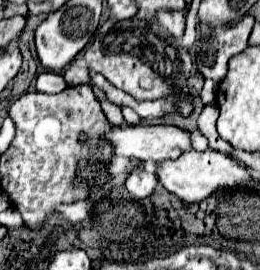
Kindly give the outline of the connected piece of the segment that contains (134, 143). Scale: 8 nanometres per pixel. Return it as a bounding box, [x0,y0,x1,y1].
[102,124,190,162]

